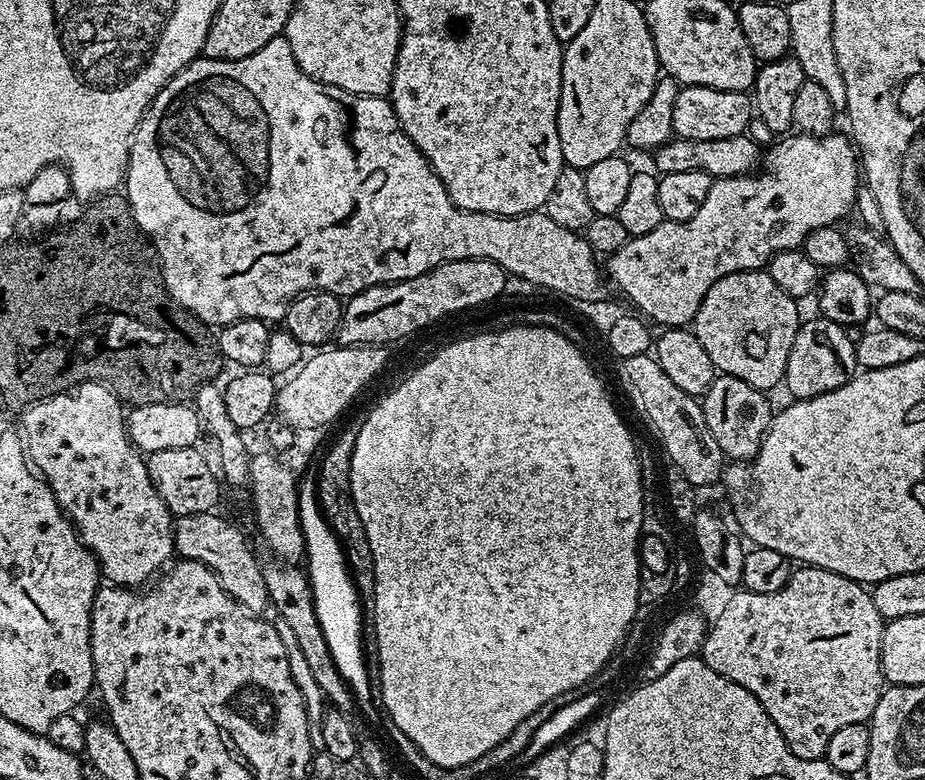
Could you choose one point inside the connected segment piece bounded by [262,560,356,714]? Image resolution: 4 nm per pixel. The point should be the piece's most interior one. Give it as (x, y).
(289, 590)

